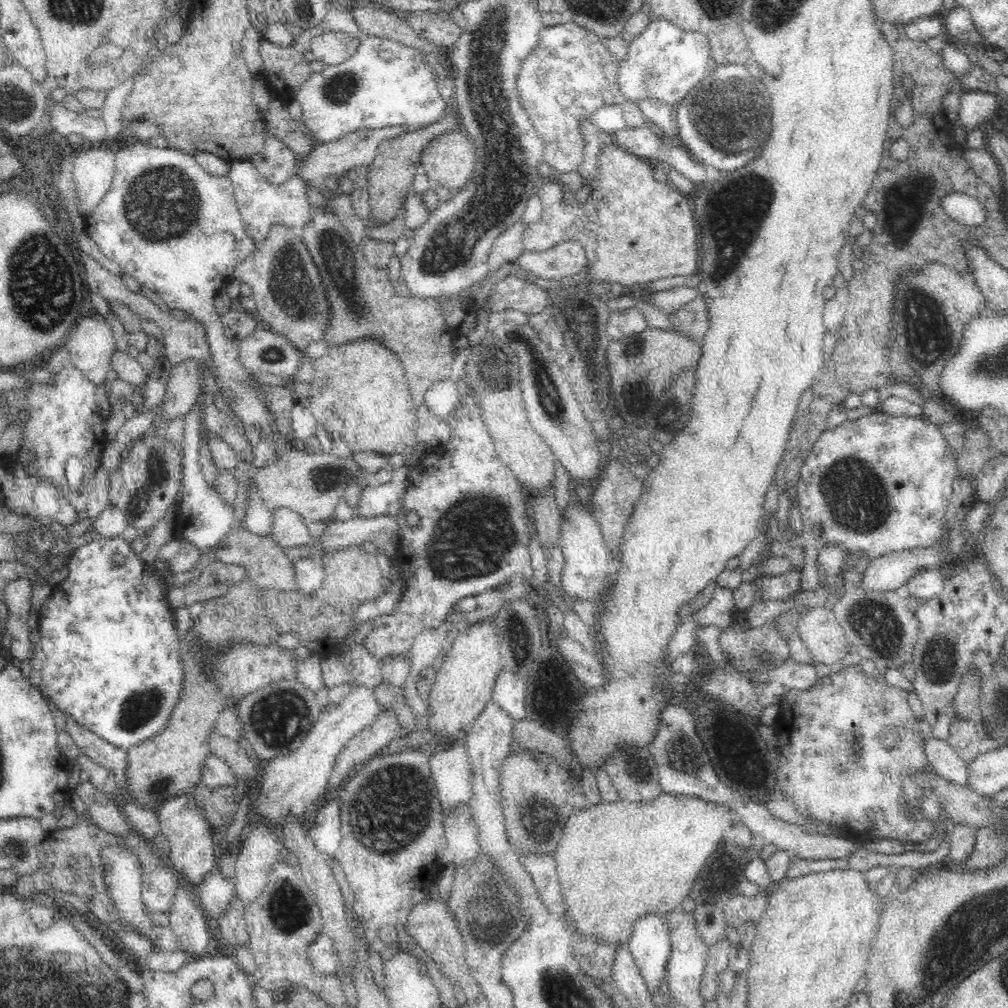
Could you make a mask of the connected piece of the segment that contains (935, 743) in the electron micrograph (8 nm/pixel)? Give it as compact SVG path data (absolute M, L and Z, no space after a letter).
M936 737L926 738L925 756L929 766L942 778L968 786L968 764L962 761L956 752L944 741L939 741Z

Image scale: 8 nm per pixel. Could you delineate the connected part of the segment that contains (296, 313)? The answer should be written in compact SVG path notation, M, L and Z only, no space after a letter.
M274 224L268 229L267 237L248 257L238 264L230 280L250 286L249 303L255 307L254 314L262 326L283 335L306 355L305 349L311 342L323 340L330 309L320 272L305 243L294 235L292 227Z

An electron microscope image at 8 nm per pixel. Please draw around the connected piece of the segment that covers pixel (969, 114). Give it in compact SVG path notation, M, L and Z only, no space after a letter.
M979 90L964 91L960 97L958 123L966 131L977 129L985 119L995 117L999 106L996 94Z

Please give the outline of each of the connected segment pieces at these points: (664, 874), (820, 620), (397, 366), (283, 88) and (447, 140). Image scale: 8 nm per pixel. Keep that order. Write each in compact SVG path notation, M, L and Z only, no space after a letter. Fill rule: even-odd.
M660 793L648 802L618 800L608 804L602 801L572 814L564 826L558 850L554 852L568 914L572 918L568 918L570 926L576 928L576 932L582 930L586 936L608 940L608 945L615 947L629 940L636 918L680 909L704 862L726 838L726 830L738 821L737 812L724 804L720 806L702 798L668 793Z
M829 604L810 608L799 618L796 632L816 663L830 666L851 652L844 630Z
M352 340L342 345L329 345L323 356L311 360L315 368L314 380L312 380L312 398L310 406L314 410L314 418L318 424L326 428L326 432L334 432L334 435L354 434L352 452L379 452L380 454L402 454L409 456L414 453L417 428L417 409L411 400L409 384L404 376L404 367L397 354L386 350L376 340ZM320 398L318 406L314 406L314 400Z
M270 41L260 44L259 53L263 67L256 74L265 80L270 94L275 94L286 106L312 73L307 55L296 47L278 46Z
M462 129L449 131L433 139L420 158L420 164L426 170L426 177L433 187L439 189L444 195L460 191L466 186L475 170L477 153L474 143Z

